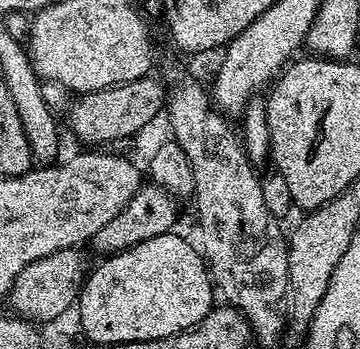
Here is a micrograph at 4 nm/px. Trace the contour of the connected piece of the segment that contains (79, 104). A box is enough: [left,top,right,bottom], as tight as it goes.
[68,74,166,146]

